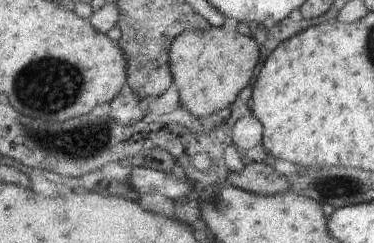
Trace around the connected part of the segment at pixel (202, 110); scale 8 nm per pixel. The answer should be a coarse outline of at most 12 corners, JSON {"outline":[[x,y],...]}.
{"outline":[[220,26],[170,47],[179,105],[196,119],[248,85],[258,43]]}

